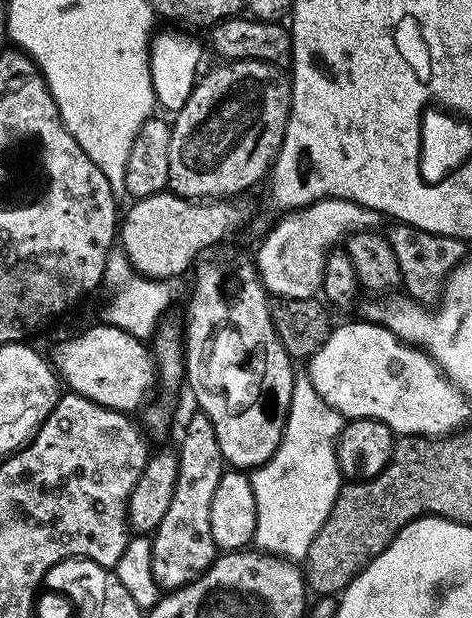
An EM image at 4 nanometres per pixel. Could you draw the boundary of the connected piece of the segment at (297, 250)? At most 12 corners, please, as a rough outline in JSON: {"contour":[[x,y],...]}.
{"contour":[[338,197],[286,212],[255,264],[265,292],[317,297],[323,267],[375,210]]}

